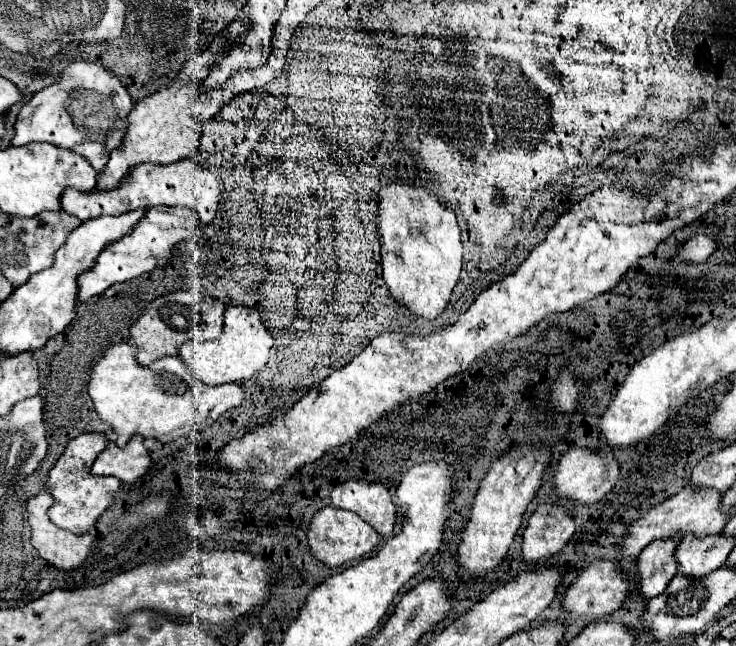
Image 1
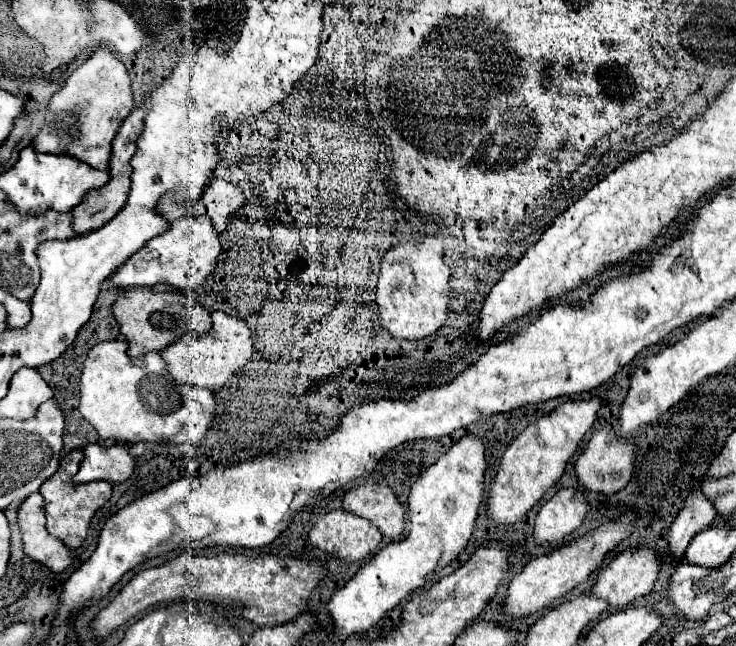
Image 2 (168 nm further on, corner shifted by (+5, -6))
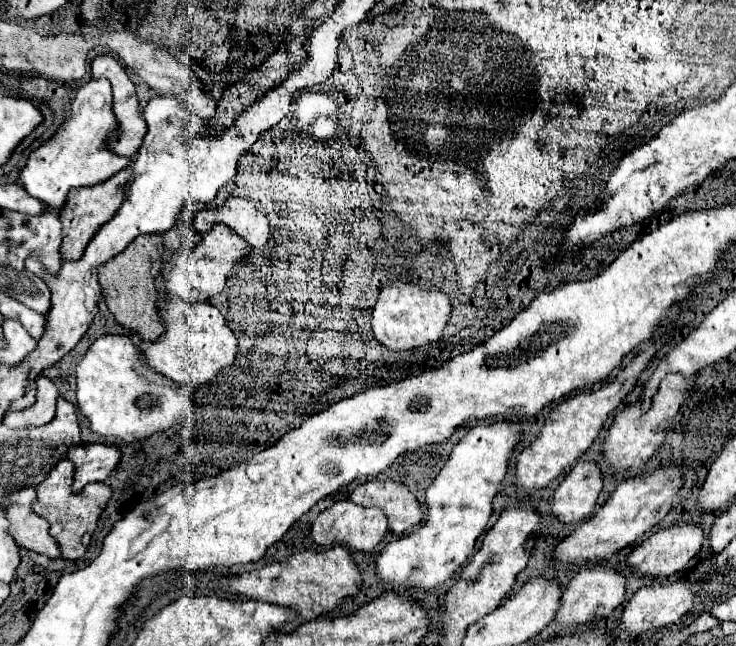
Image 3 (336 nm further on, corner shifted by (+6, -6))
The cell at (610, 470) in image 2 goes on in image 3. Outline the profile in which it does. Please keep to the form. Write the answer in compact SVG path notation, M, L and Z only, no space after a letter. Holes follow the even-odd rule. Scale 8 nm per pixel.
M668 374L660 382L656 394L652 396L652 404L650 404L648 412L642 412L640 400L636 400L634 404L630 404L628 408L624 408L622 412L618 412L614 416L614 422L608 430L608 438L604 442L604 456L616 470L642 468L648 462L648 458L662 446L666 432L670 430L672 418L678 414L680 406L688 398L688 392L692 390L694 380L696 380L696 376L690 376L686 380L686 376L682 376L682 374Z

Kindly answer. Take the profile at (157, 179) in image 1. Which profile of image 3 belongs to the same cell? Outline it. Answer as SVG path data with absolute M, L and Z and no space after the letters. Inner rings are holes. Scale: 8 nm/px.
M230 196L222 208L214 210L202 210L198 216L194 216L192 224L200 234L210 232L212 224L222 222L234 232L238 232L246 242L250 242L254 248L264 248L270 236L268 218L254 208L252 202Z

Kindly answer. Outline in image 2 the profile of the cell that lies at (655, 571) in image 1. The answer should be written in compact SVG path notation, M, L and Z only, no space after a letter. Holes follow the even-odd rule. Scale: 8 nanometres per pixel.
M695 490L687 498L683 510L673 520L671 530L667 534L667 548L669 548L669 554L673 558L673 564L671 564L673 568L677 568L677 564L681 562L683 552L685 552L687 544L691 542L691 538L697 532L709 528L713 524L713 520L715 520L713 504L707 502L699 490Z

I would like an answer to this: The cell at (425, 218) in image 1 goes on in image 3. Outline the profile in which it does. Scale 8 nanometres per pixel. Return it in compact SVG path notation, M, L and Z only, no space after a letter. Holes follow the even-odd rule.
M390 282L386 288L382 288L378 302L372 310L372 332L374 338L388 350L414 350L418 346L436 342L448 322L448 316L450 302L444 292L406 282Z

